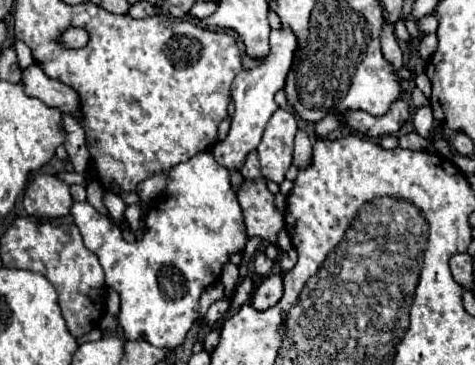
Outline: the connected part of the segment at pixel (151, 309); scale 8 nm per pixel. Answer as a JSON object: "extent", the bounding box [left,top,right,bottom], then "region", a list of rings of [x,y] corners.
{"extent":[70,152,246,348],"region":[[[200,152],[192,156],[188,162],[182,162],[172,168],[168,176],[166,200],[160,200],[146,214],[146,232],[140,242],[124,242],[122,230],[110,222],[108,216],[96,212],[88,202],[74,202],[70,210],[80,234],[84,238],[84,246],[94,252],[104,268],[106,286],[114,288],[120,294],[120,314],[118,322],[124,330],[126,340],[146,340],[152,346],[160,348],[176,348],[184,342],[186,332],[200,318],[198,298],[206,286],[214,280],[220,280],[222,264],[228,262],[230,252],[240,252],[246,244],[246,228],[242,222],[240,204],[230,188],[230,174],[222,168],[210,152]]]}

